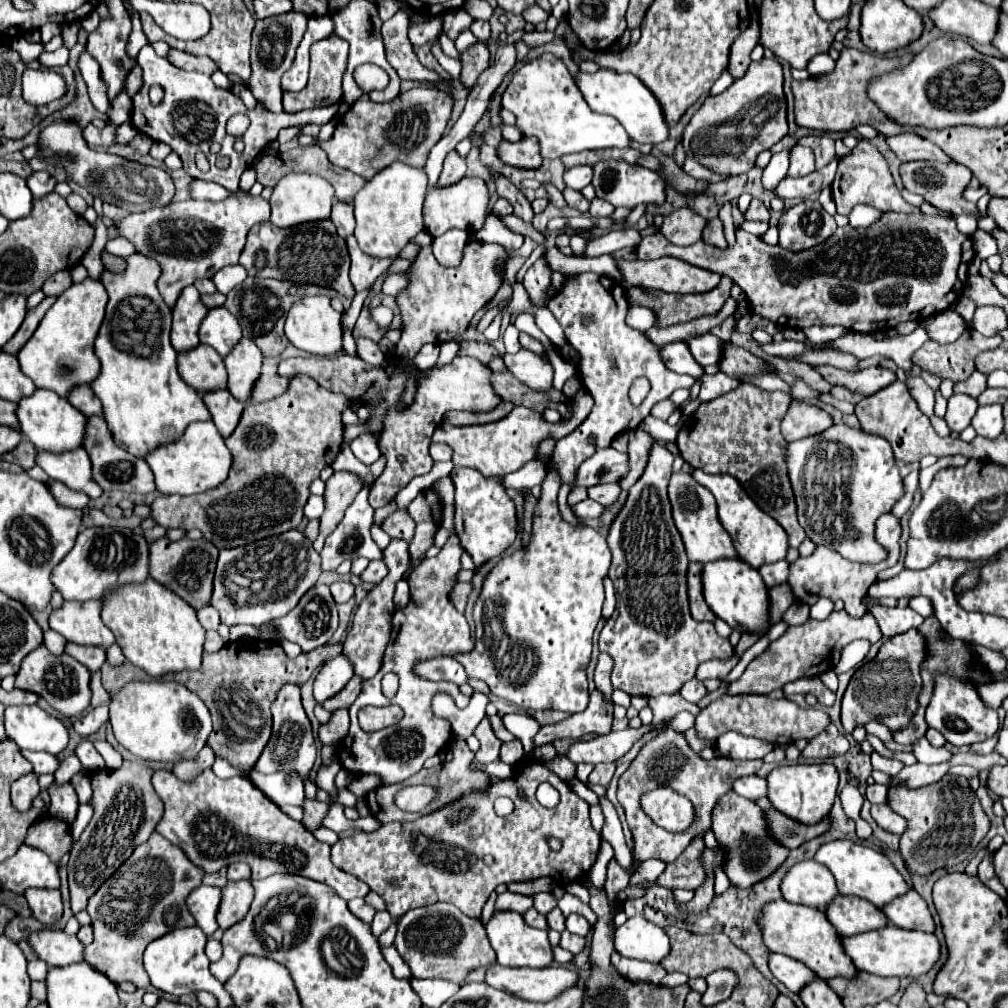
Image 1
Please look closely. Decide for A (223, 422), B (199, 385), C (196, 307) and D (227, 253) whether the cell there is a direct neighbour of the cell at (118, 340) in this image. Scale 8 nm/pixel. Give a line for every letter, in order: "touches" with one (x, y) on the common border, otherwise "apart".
A: touches (207, 407)
B: touches (183, 378)
C: touches (170, 332)
D: touches (159, 277)

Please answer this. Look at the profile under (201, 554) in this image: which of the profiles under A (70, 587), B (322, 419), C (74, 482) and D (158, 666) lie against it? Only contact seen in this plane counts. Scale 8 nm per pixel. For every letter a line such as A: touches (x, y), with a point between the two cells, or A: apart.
A: touches (148, 558)
B: touches (211, 543)
C: apart
D: touches (173, 592)

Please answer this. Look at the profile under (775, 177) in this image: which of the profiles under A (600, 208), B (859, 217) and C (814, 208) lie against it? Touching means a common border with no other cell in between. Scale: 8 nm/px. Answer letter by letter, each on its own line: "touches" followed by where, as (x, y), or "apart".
A: apart
B: apart
C: apart

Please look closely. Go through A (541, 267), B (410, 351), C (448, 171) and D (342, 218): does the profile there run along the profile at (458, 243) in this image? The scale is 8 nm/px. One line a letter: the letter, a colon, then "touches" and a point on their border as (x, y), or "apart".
A: apart
B: touches (444, 265)
C: apart
D: apart

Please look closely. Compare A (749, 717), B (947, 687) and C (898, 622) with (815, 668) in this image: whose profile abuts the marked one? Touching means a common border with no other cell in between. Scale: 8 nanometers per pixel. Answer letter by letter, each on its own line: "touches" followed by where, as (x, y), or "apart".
A: touches (746, 694)
B: apart
C: touches (876, 622)

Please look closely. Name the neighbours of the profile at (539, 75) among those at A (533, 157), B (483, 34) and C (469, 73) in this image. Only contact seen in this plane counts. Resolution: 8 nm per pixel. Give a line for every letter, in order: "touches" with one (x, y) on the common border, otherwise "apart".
A: touches (538, 143)
B: apart
C: apart

